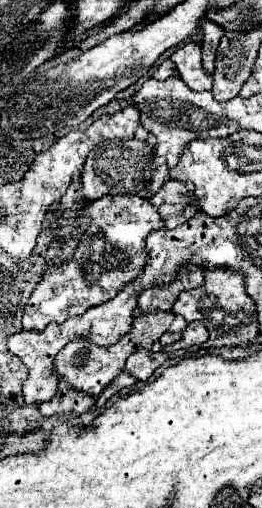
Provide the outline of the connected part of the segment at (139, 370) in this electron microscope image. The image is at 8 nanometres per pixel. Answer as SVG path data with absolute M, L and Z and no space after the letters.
M138 350L126 360L124 372L128 372L128 374L136 376L138 380L146 382L156 372L156 368L158 368L156 354L152 350Z

